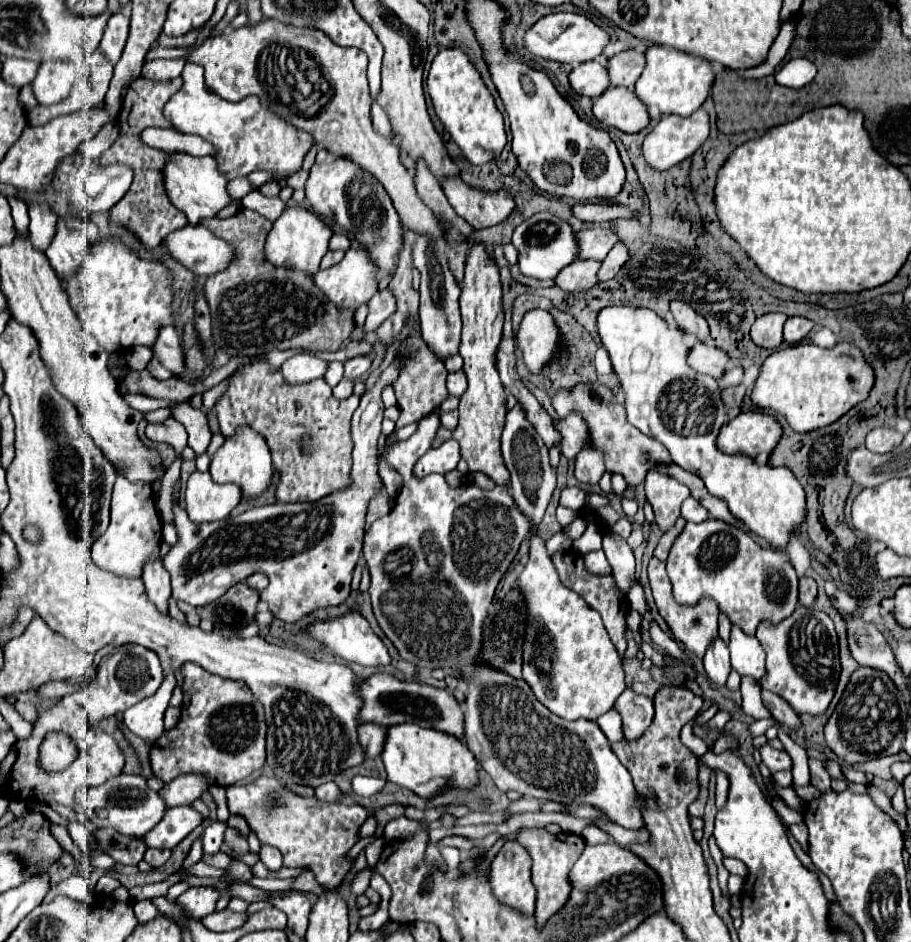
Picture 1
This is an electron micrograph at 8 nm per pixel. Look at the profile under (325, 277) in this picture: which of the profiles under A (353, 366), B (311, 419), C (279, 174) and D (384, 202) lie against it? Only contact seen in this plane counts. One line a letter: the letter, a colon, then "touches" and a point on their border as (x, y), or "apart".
A: apart
B: apart
C: apart
D: touches (370, 259)

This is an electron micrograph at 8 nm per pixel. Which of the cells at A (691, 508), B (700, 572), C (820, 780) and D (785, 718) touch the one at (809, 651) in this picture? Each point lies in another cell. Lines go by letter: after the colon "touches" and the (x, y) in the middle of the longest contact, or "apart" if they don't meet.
A: apart
B: touches (772, 622)
C: apart
D: touches (781, 698)

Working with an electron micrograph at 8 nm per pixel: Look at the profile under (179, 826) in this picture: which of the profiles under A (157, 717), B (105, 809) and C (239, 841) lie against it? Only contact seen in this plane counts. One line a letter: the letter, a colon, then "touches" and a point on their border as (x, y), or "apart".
A: apart
B: touches (156, 824)
C: apart

